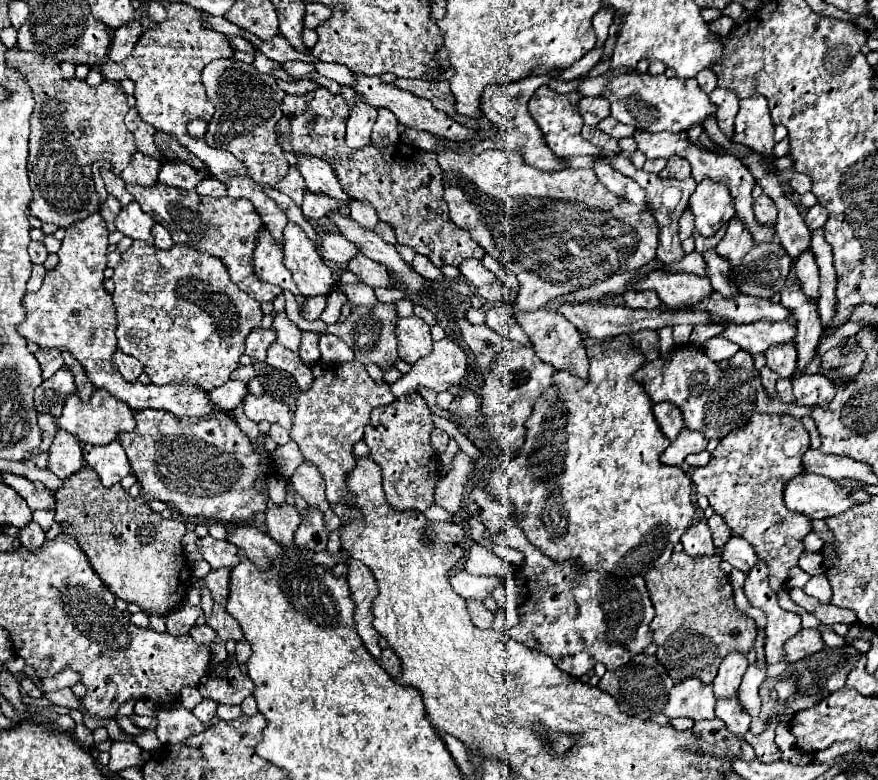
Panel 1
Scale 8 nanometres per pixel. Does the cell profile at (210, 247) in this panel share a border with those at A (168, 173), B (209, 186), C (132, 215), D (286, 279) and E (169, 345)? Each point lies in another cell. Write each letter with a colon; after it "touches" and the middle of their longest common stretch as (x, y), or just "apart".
A: touches (175, 186)
B: touches (209, 195)
C: touches (143, 210)
D: touches (253, 265)
E: touches (225, 268)

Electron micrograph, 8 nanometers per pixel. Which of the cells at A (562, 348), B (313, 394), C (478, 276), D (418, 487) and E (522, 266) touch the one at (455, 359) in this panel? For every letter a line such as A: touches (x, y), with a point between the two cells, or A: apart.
A: apart
B: touches (392, 392)
C: apart
D: touches (407, 393)
E: apart

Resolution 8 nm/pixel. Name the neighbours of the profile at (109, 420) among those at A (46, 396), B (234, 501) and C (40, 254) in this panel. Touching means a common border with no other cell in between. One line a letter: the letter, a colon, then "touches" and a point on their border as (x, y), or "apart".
A: touches (64, 404)
B: touches (130, 430)
C: apart

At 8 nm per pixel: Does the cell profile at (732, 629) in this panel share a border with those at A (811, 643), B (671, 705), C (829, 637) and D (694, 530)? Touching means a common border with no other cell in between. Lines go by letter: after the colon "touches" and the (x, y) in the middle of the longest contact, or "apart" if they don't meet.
A: apart
B: touches (697, 678)
C: apart
D: touches (697, 555)

